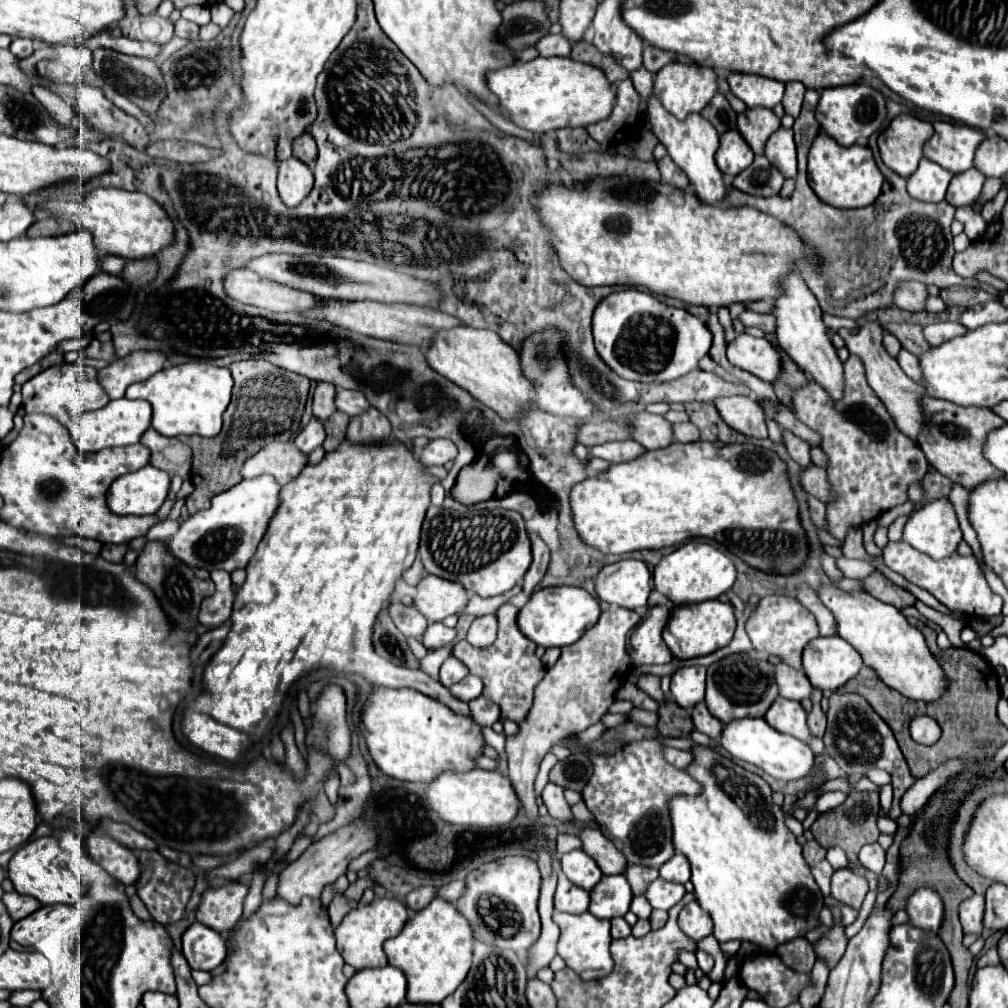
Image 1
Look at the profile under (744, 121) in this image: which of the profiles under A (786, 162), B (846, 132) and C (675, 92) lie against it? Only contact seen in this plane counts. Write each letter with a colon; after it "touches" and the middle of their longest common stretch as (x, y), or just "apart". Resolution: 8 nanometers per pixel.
A: touches (768, 137)
B: apart
C: apart

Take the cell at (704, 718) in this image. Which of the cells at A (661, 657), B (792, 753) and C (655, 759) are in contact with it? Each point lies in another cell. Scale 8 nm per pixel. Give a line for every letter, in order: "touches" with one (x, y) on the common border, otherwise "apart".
A: apart
B: touches (720, 732)
C: apart

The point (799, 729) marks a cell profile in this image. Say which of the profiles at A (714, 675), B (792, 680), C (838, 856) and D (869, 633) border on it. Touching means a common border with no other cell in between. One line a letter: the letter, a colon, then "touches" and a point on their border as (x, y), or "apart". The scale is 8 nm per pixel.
A: touches (769, 706)
B: touches (789, 698)
C: apart
D: apart

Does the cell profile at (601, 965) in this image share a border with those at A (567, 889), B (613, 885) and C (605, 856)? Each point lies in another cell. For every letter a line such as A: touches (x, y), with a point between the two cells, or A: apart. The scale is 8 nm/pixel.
A: touches (570, 912)
B: touches (596, 916)
C: apart

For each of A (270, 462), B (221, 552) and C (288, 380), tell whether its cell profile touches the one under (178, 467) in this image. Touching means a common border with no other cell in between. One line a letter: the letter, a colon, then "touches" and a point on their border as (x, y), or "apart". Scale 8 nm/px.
A: apart
B: apart
C: touches (191, 454)

